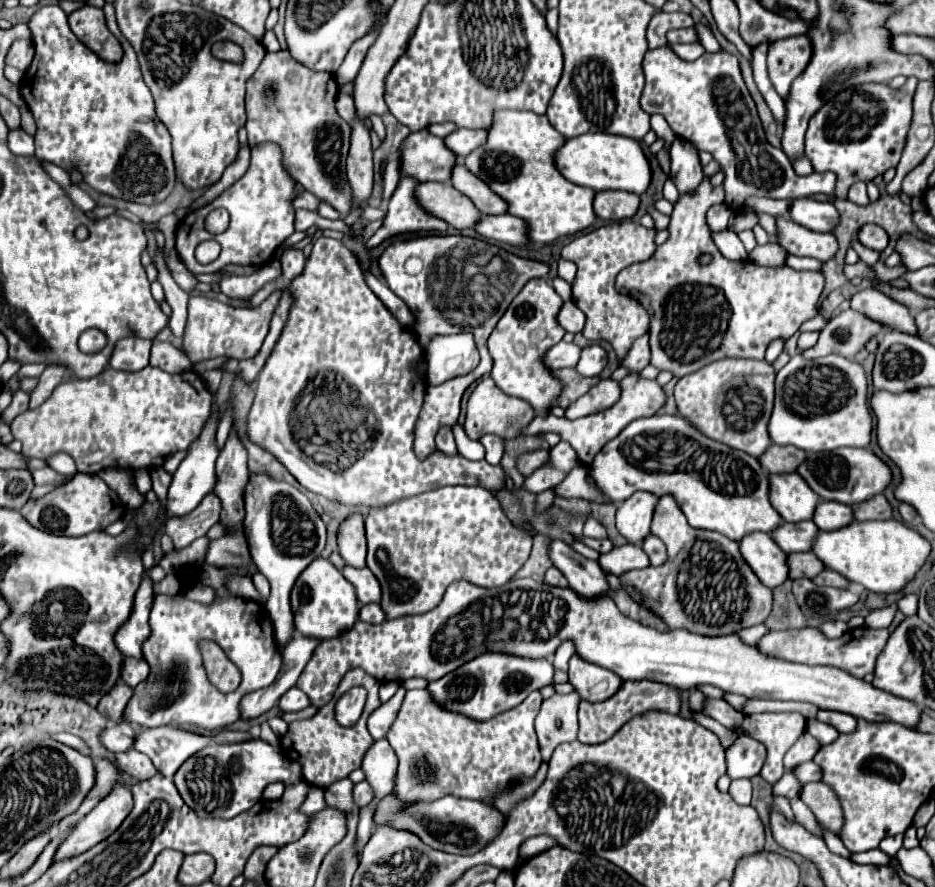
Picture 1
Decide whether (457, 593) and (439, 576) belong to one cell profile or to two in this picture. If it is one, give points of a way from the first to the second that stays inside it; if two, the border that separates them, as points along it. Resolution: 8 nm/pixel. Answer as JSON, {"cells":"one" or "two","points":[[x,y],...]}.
{"cells":"two","points":[[433,608],[440,604],[448,586],[455,581],[466,579],[472,582],[472,584],[484,587]]}

